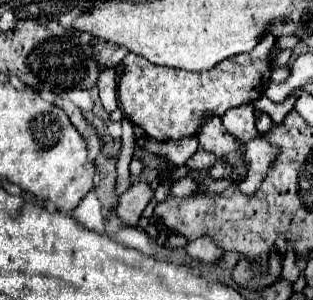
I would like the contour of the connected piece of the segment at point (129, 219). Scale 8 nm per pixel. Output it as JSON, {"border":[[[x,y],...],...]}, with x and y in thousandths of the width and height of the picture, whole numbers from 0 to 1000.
{"border":[[[438,603],[431,617],[419,617],[387,657],[380,677],[367,690],[374,723],[399,743],[399,750],[438,750],[438,737],[450,730],[450,710],[463,697],[463,683],[482,670],[482,630],[463,603]]]}

